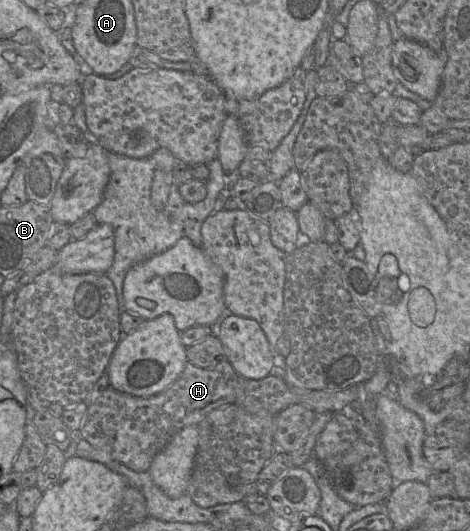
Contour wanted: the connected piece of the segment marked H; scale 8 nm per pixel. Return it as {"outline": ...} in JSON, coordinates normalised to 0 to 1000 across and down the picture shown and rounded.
{"outline":[[[483,678],[453,695],[396,684],[385,708],[340,742],[302,750],[230,727],[185,770],[170,819],[202,844],[289,889],[315,887],[326,863],[391,804],[417,802],[451,772],[500,761],[513,712]]]}

